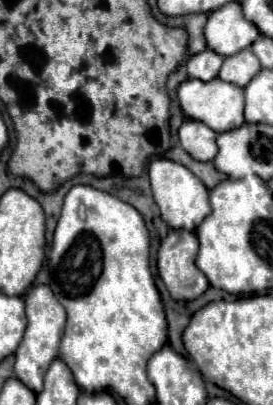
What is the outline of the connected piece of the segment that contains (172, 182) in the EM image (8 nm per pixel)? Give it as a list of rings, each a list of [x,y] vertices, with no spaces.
[[[155,159],[149,165],[149,179],[151,179],[153,199],[161,209],[161,219],[171,229],[195,231],[201,225],[201,221],[211,213],[207,187],[187,167],[175,163],[175,161],[169,161],[169,159]]]

